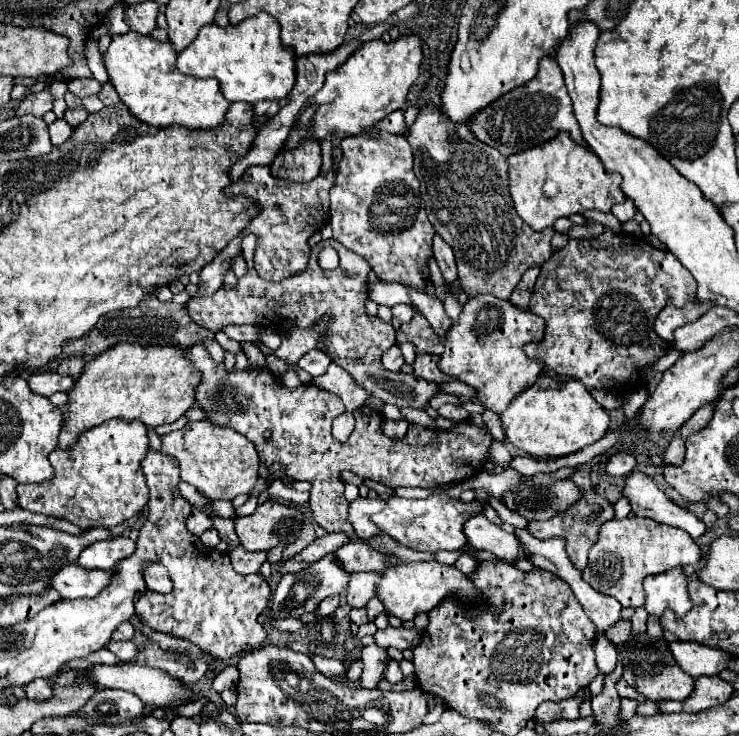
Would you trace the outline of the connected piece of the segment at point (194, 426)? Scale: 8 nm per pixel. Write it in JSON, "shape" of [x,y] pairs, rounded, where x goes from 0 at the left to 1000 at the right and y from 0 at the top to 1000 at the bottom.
{"shape":[[[281,571],[254,573],[249,582],[222,590],[219,617],[235,620],[244,649],[265,660],[284,679],[317,679],[322,671],[338,671],[349,652],[352,622],[346,606],[319,584],[292,579]]]}

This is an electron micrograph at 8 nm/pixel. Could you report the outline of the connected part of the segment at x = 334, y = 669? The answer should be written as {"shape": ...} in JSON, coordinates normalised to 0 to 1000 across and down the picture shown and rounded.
{"shape":[[[422,889],[422,899],[428,905],[428,910],[438,918],[463,918],[468,905],[460,899],[460,897],[452,897],[452,894],[438,894],[438,891],[430,891],[430,889]]]}

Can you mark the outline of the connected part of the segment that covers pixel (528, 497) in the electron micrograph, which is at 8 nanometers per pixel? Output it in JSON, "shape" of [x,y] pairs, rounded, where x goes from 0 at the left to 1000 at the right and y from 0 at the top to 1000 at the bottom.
{"shape":[[[706,647],[706,658],[698,668],[679,671],[679,682],[714,709],[742,707],[750,698],[760,698],[785,677],[788,668],[774,652],[752,652],[739,663],[723,658],[717,647]]]}

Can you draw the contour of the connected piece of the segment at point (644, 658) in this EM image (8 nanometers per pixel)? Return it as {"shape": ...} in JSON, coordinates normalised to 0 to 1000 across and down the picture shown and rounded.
{"shape":[[[874,859],[855,864],[853,872],[844,886],[842,886],[842,899],[844,899],[844,916],[842,921],[850,927],[850,932],[861,935],[861,940],[866,946],[871,946],[874,951],[928,951],[936,938],[939,938],[939,921],[934,916],[928,916],[912,897],[904,872],[901,870],[888,870],[880,867]]]}

